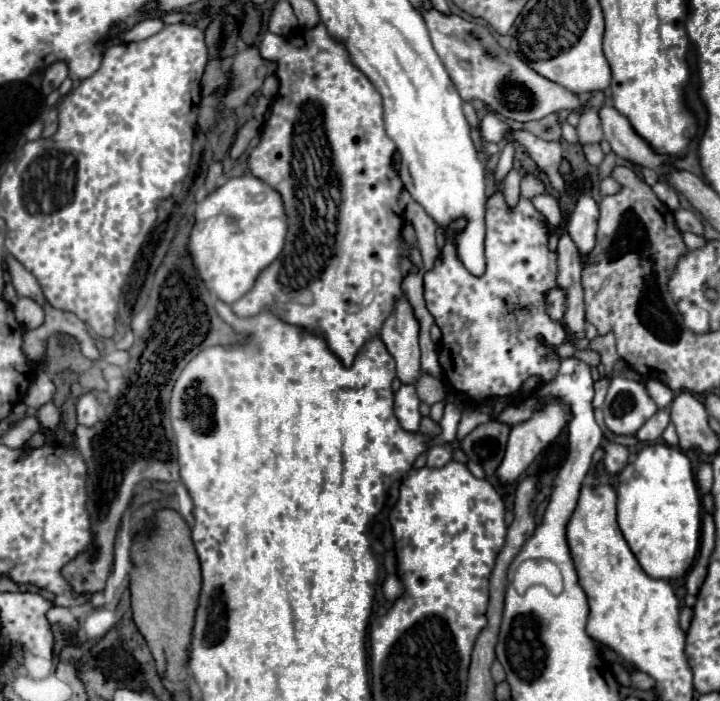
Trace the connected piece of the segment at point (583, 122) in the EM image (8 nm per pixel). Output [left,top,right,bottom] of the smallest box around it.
[578,92,604,144]

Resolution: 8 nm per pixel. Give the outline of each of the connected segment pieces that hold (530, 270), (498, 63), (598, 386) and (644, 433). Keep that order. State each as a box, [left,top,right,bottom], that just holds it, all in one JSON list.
[[424,192,566,402],[422,8,584,122],[592,378,610,408],[636,410,670,442]]

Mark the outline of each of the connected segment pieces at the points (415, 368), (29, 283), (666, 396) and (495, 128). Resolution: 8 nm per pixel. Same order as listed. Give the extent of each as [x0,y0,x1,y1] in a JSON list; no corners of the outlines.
[[380,296,420,384],[6,254,44,302],[642,380,674,410],[480,114,508,142]]

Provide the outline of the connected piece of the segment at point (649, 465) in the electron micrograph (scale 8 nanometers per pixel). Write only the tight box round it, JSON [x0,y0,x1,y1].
[618,442,700,580]

